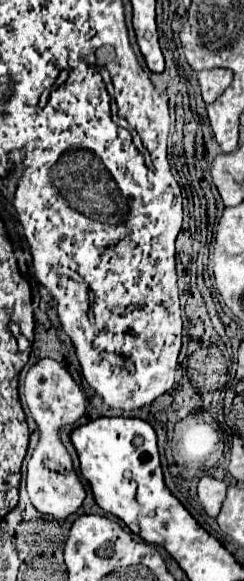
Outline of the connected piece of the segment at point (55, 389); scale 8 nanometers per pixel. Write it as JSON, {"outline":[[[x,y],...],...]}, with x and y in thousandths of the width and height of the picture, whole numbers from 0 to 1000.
{"outline":[[[160,620],[111,644],[102,688],[160,737],[160,764],[111,799],[111,847],[135,871],[201,888],[258,892],[307,883],[348,861],[348,840],[299,806],[299,792],[250,761],[250,733],[307,730],[348,713],[348,678],[291,644],[225,620]]]}

